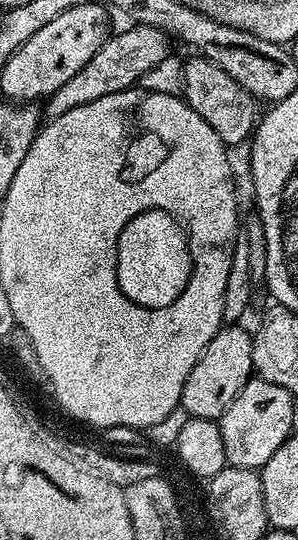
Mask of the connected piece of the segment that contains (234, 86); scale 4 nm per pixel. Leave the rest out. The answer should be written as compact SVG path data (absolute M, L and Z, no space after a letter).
M204 57L195 58L184 60L181 91L185 102L191 109L195 109L195 113L199 113L199 117L203 117L203 121L207 121L207 125L211 125L211 129L215 129L215 133L219 133L224 143L244 144L259 122L258 100L219 65Z

